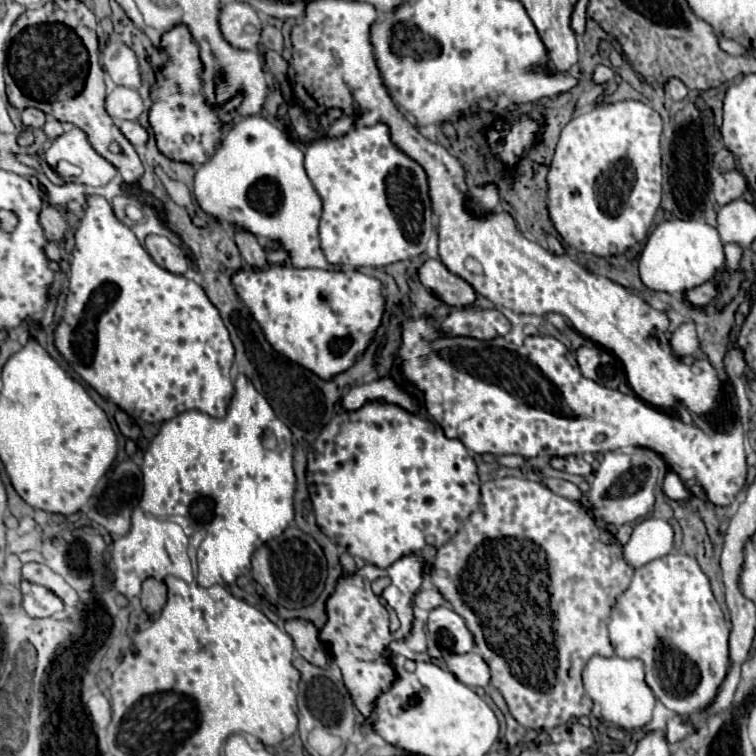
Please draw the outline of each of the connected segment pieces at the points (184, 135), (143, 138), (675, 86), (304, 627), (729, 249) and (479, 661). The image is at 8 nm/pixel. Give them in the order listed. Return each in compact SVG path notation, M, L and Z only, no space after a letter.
M177 24L161 36L161 52L163 64L155 72L155 84L149 94L153 102L149 108L149 126L153 130L155 144L161 154L175 162L187 162L191 166L205 164L219 148L225 132L225 124L219 116L223 116L223 112L231 112L231 108L237 108L243 96L235 96L235 100L231 100L231 104L223 104L223 108L203 100L203 62L199 58L199 46L195 44L187 24Z
M125 120L125 122L119 124L119 128L121 128L123 136L125 136L131 144L145 144L145 142L147 142L147 130L145 130L139 122L129 122L129 120Z
M671 78L665 84L665 92L669 92L673 100L683 100L687 96L687 86L679 78Z
M301 618L285 620L285 630L293 638L295 648L307 662L321 668L329 666L327 650L323 648L323 642L319 640L319 628L313 622L301 620Z
M725 244L725 270L735 272L739 268L741 248L737 244Z
M475 650L465 652L463 656L443 656L443 664L459 682L469 688L489 686L489 666Z

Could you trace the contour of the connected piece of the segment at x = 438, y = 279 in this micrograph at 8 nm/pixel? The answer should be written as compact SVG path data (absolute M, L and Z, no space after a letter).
M425 260L417 268L419 282L449 306L469 306L475 300L475 290L459 276L451 274L439 260Z

